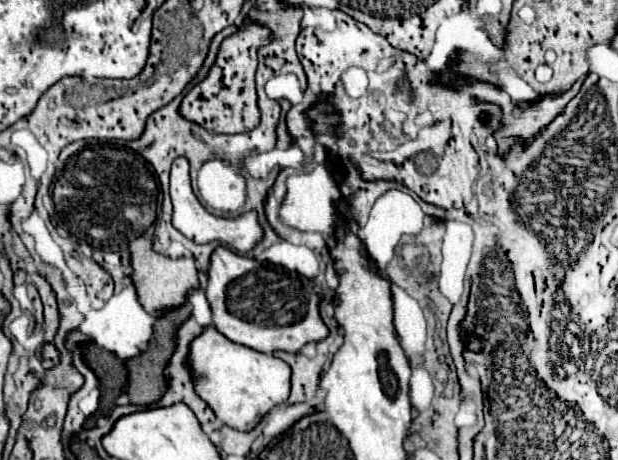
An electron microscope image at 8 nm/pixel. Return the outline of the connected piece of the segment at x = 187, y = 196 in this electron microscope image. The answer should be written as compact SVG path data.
M179 156L173 162L173 168L171 168L171 200L173 200L173 218L171 218L173 226L197 244L209 244L213 240L219 240L219 242L231 246L233 250L247 254L263 240L263 228L259 224L259 216L257 216L255 210L249 210L249 212L239 214L235 218L221 218L221 216L215 216L215 214L207 212L201 206L199 198L195 196L195 192L191 188L189 160L185 156Z

